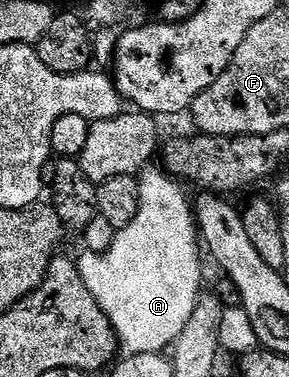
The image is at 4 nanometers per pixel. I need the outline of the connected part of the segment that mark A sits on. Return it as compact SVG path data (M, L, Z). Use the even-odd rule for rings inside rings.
M144 171L139 180L137 218L116 231L115 241L108 252L84 251L83 257L77 260L81 278L85 286L89 286L89 294L93 294L97 306L109 318L120 345L124 349L131 348L127 350L133 350L134 354L162 353L174 345L197 306L201 295L199 287L203 284L203 264L199 261L201 241L192 201L189 196L187 200L186 194L178 188L180 185L167 172L151 171Z

